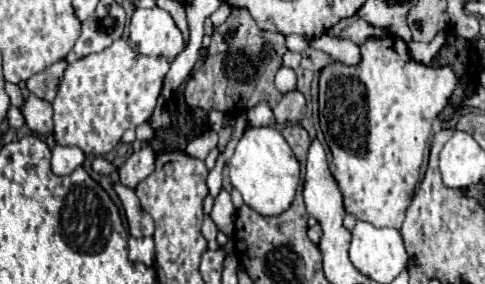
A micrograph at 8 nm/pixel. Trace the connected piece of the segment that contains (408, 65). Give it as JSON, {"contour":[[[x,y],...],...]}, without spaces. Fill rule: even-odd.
{"contour":[[[393,36],[377,40],[369,38],[361,46],[361,56],[363,60],[357,66],[343,66],[341,62],[335,62],[321,70],[319,116],[335,116],[335,120],[331,118],[327,124],[323,124],[325,142],[329,144],[332,154],[329,168],[343,194],[345,212],[377,228],[399,228],[419,182],[419,170],[425,144],[431,134],[431,124],[449,104],[449,98],[457,86],[457,76],[449,66],[431,68],[417,64],[409,56],[405,42]]]}

